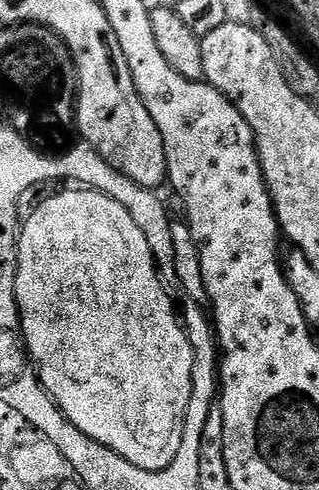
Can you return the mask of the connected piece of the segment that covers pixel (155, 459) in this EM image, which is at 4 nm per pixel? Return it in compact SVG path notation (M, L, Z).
M101 192L46 199L26 215L17 234L17 247L19 326L47 395L85 436L105 444L129 460L131 466L164 470L173 464L181 448L189 408L193 348L177 306L171 303L159 279L153 243L135 215Z

